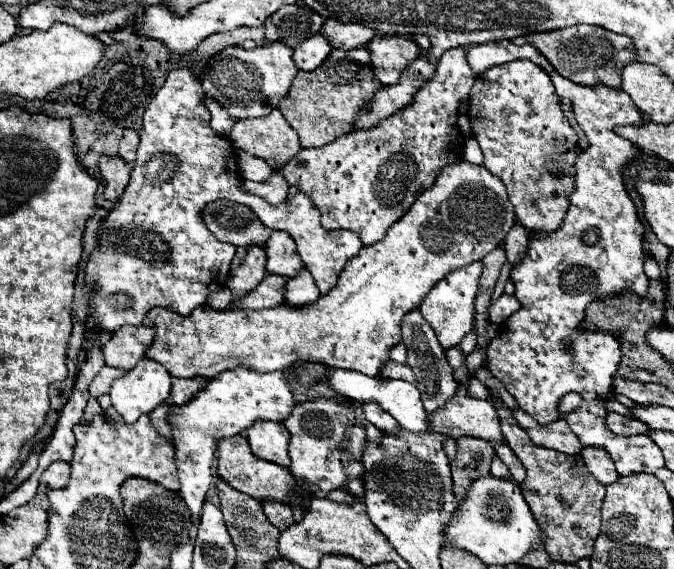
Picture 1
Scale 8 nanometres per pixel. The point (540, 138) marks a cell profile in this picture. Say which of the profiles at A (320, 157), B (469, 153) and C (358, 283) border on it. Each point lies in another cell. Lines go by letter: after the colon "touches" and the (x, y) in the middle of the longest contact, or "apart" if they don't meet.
A: touches (471, 87)
B: touches (479, 148)
C: touches (505, 190)

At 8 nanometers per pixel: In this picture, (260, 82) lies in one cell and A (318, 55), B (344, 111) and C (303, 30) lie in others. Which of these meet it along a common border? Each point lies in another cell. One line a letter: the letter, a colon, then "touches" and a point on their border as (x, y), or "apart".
A: touches (293, 60)
B: touches (289, 88)
C: touches (281, 42)

